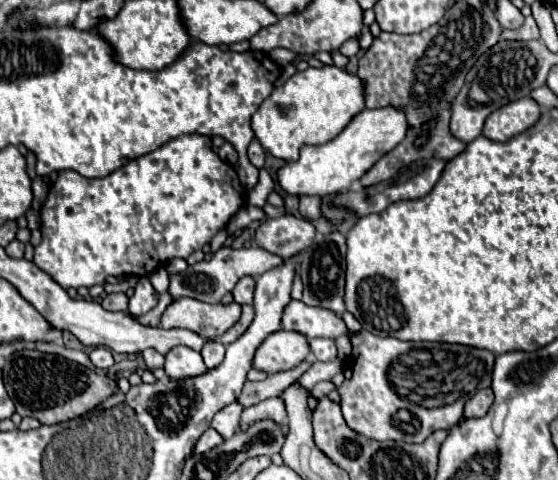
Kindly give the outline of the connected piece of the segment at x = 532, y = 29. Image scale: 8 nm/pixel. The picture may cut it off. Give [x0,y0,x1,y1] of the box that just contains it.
[501,16,539,40]

